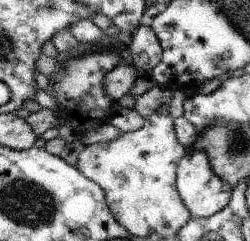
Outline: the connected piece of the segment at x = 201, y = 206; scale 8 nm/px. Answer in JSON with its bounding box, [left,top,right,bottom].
[176,150,232,218]

